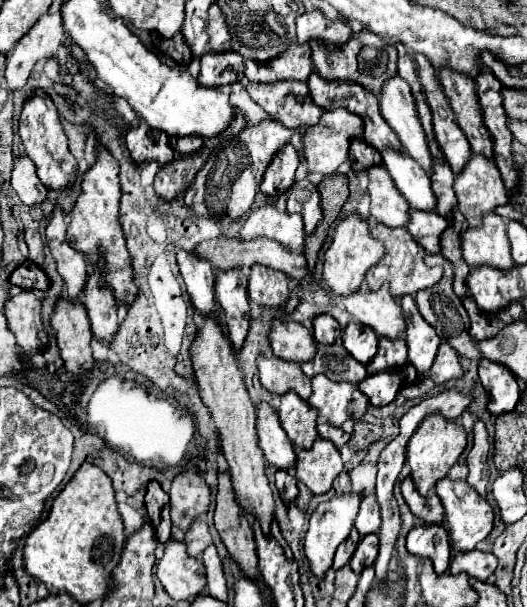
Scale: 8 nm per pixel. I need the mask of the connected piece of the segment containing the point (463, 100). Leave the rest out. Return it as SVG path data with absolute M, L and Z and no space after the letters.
M440 68L438 82L454 110L456 124L464 130L472 146L472 152L492 158L492 138L482 122L474 80L470 76L460 76L460 72L448 72L448 68Z

